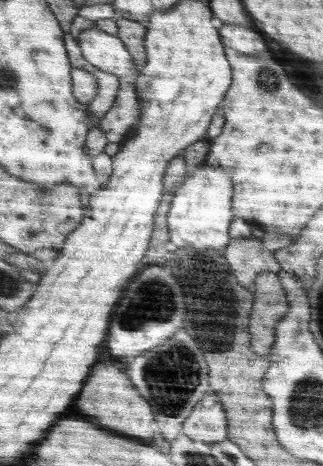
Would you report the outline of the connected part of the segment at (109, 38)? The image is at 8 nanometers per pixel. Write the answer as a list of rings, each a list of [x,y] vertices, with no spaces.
[[[99,25],[83,30],[76,40],[82,57],[93,67],[118,78],[121,76],[136,78],[140,75],[132,53],[128,51],[124,42],[116,35],[104,32]]]

